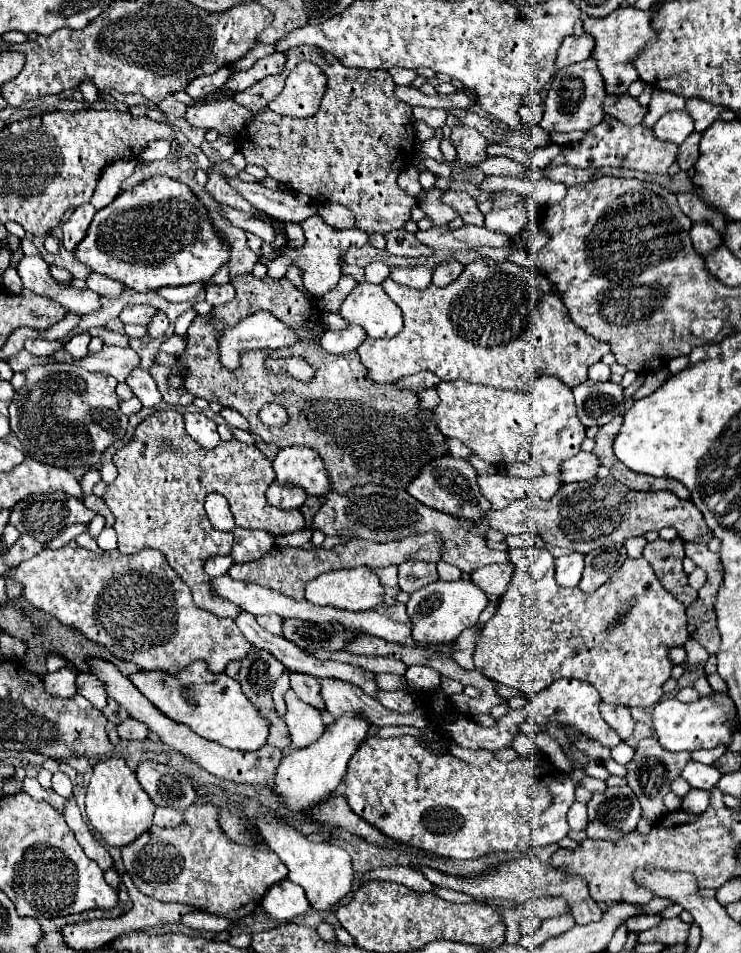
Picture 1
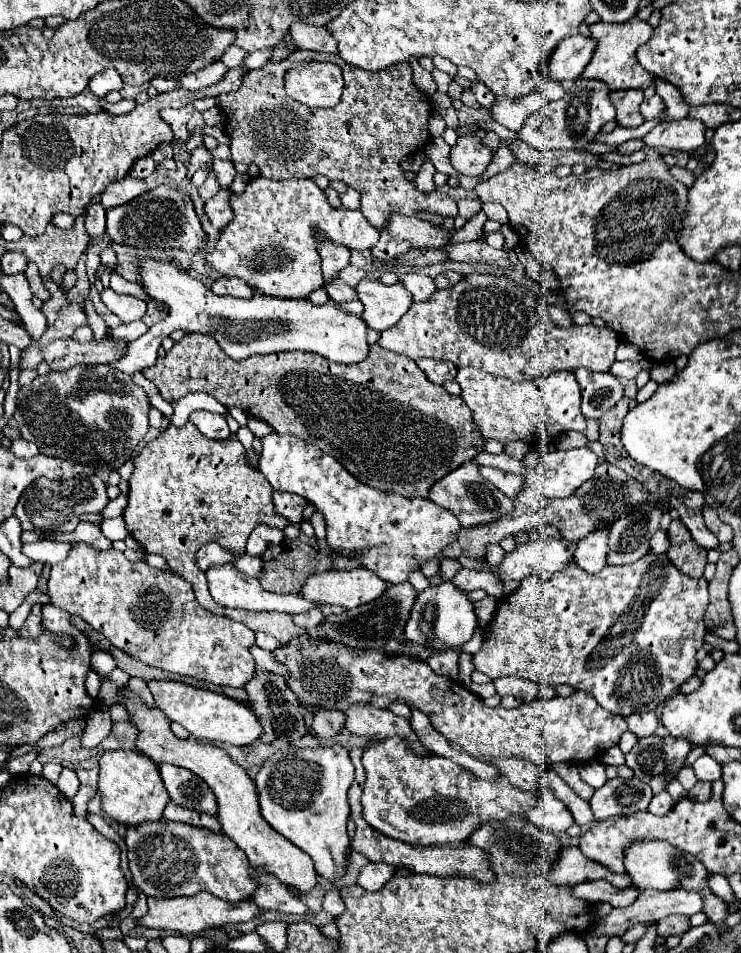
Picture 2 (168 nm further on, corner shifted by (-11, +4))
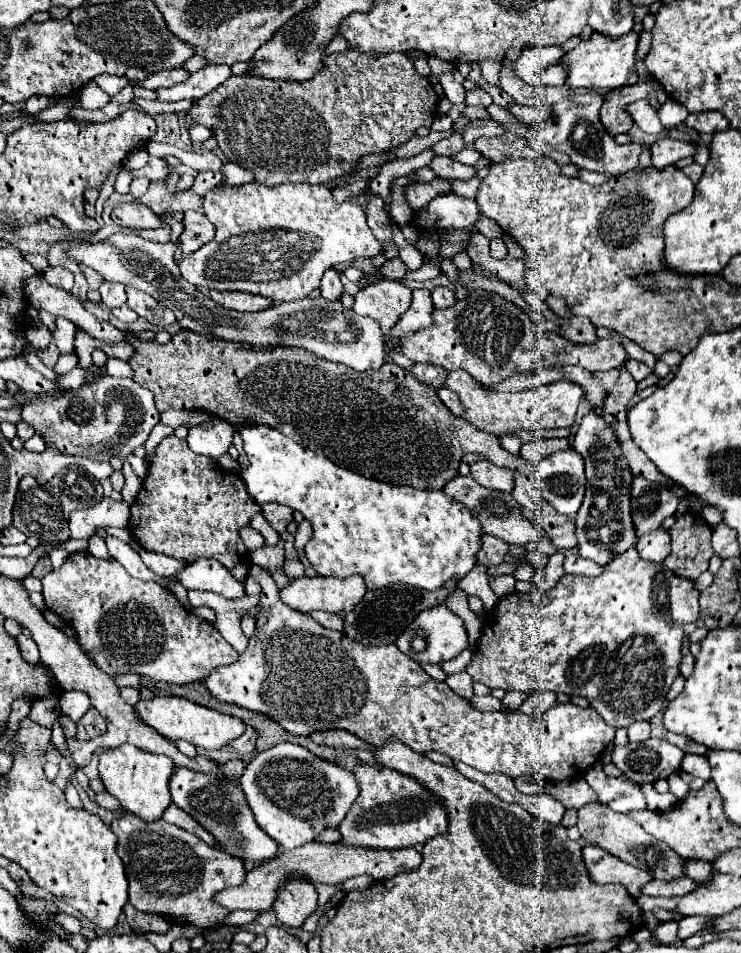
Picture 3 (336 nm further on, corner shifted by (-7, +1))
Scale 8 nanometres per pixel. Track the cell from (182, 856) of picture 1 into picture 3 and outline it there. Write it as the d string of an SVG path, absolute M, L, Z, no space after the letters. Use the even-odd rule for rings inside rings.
M123 814L115 818L111 824L113 834L117 836L117 854L125 864L127 880L129 880L129 902L149 914L159 914L173 924L193 924L197 928L215 928L221 926L229 912L223 912L223 906L215 906L213 896L229 886L239 886L245 880L245 864L241 860L233 860L229 854L205 844L197 836L185 832L179 826L167 824L165 820L145 822L133 814Z

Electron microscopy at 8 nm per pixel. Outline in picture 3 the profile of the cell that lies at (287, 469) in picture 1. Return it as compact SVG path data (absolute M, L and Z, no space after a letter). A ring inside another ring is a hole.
M249 426L239 434L243 438L243 450L251 462L249 468L241 472L249 496L261 506L267 502L291 506L291 510L299 510L311 522L313 538L305 546L305 556L319 576L347 578L359 574L363 576L367 590L387 588L395 582L423 590L439 590L449 580L461 580L475 566L483 528L461 502L447 496L443 490L393 486L353 474L335 466L327 456L305 450L269 426Z

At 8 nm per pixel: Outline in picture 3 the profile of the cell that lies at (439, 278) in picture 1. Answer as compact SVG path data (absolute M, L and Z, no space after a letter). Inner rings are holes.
M435 288L431 298L433 298L435 308L449 308L455 304L455 294L449 288Z

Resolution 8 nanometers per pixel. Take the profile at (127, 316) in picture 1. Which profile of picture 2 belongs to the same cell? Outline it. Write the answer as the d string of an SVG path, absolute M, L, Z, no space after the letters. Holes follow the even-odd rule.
M103 289L101 293L101 301L109 307L111 313L115 313L123 323L131 323L131 321L139 321L143 319L143 315L147 313L147 301L143 299L135 299L135 297L127 297L127 295L117 295L111 289Z

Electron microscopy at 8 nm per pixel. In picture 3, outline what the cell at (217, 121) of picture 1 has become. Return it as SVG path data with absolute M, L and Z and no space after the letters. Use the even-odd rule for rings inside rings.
M133 98L131 102L135 102L141 110L145 110L147 114L167 114L167 112L187 112L187 100L179 100L179 102L161 102L161 100L143 100L143 98Z

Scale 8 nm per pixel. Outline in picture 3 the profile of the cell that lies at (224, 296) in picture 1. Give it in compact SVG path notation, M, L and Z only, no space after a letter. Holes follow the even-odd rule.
M211 290L209 296L221 308L231 308L231 310L237 310L237 312L261 312L263 308L271 308L271 304L275 304L273 300L267 300L259 294L247 294L247 292L217 292L217 290Z

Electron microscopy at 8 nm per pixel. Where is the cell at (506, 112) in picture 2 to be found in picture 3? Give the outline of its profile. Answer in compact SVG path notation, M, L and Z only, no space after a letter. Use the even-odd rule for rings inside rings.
M483 60L479 66L481 66L483 80L493 84L493 86L497 86L499 84L499 68L501 68L501 64L493 62L493 60Z

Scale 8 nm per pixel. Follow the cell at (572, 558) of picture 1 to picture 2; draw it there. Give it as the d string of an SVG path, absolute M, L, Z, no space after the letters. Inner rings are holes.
M599 529L577 543L573 557L575 563L587 573L599 573L605 567L605 555L607 555L607 529Z

